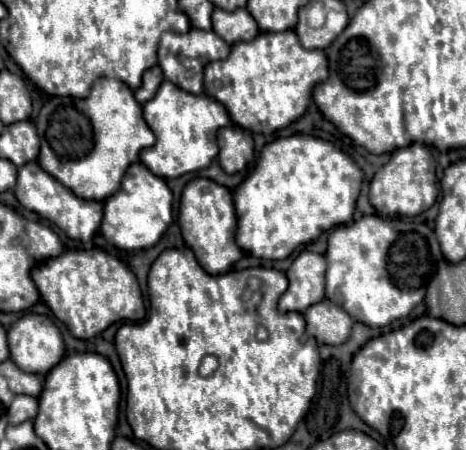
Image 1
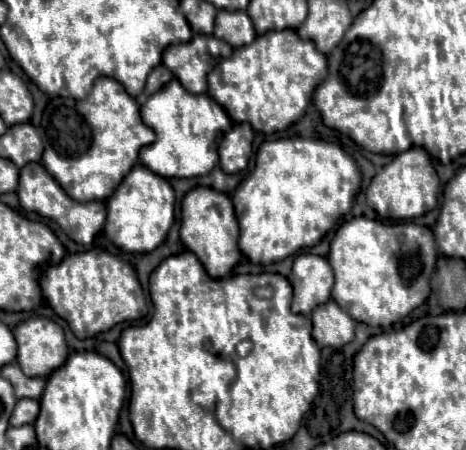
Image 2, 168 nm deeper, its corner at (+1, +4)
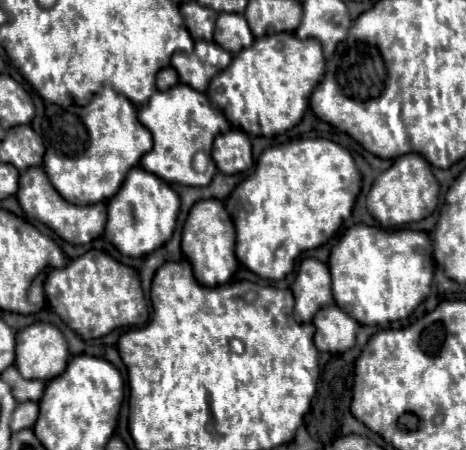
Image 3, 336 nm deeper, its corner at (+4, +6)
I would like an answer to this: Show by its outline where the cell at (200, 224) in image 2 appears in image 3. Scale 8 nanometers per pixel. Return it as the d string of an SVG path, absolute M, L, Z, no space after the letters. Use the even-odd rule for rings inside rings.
M200 200L192 206L182 230L182 254L190 262L194 276L202 286L214 288L230 282L238 268L234 242L236 242L234 224L220 200Z

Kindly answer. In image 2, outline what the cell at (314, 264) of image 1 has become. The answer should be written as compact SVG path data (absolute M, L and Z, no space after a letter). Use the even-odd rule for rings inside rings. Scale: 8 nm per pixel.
M299 254L293 262L293 270L289 274L289 282L293 286L293 304L291 310L295 314L309 316L311 310L331 296L333 274L327 258L317 254Z

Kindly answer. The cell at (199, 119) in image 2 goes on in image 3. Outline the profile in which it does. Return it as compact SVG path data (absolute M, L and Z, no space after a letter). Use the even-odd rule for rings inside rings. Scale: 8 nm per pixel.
M176 84L176 88L170 88L168 92L156 92L140 110L138 110L140 122L150 130L154 138L154 148L144 154L140 166L146 172L152 172L154 176L160 176L164 182L178 182L184 186L206 186L210 184L212 176L216 174L216 166L210 160L210 150L216 134L228 130L228 122L218 112L210 100L196 92L194 88L188 88L188 84ZM196 152L204 152L210 160L208 170L204 174L194 172L192 168L192 156Z

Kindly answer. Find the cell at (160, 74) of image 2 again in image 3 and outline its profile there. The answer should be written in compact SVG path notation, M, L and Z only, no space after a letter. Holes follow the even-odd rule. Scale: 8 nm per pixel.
M172 66L158 72L158 76L156 76L158 90L168 90L168 88L172 88L176 84L178 84L178 76L176 76L176 70Z

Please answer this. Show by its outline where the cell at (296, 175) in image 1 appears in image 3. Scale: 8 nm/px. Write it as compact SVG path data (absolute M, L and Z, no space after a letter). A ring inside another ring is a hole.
M328 138L294 140L266 148L256 162L256 170L240 182L224 202L236 226L236 258L239 263L260 278L282 280L294 270L294 262L302 252L314 250L334 238L342 222L350 218L360 186L362 176L352 154Z

